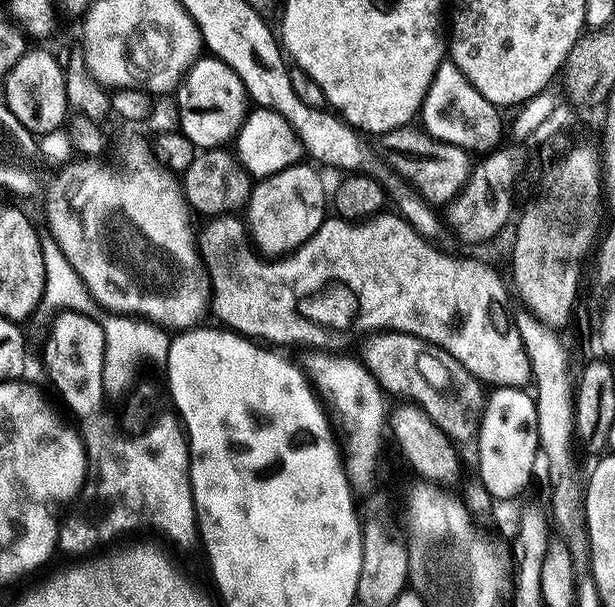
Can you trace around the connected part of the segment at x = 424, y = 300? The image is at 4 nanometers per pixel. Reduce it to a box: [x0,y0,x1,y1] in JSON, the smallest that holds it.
[198,214,533,389]

